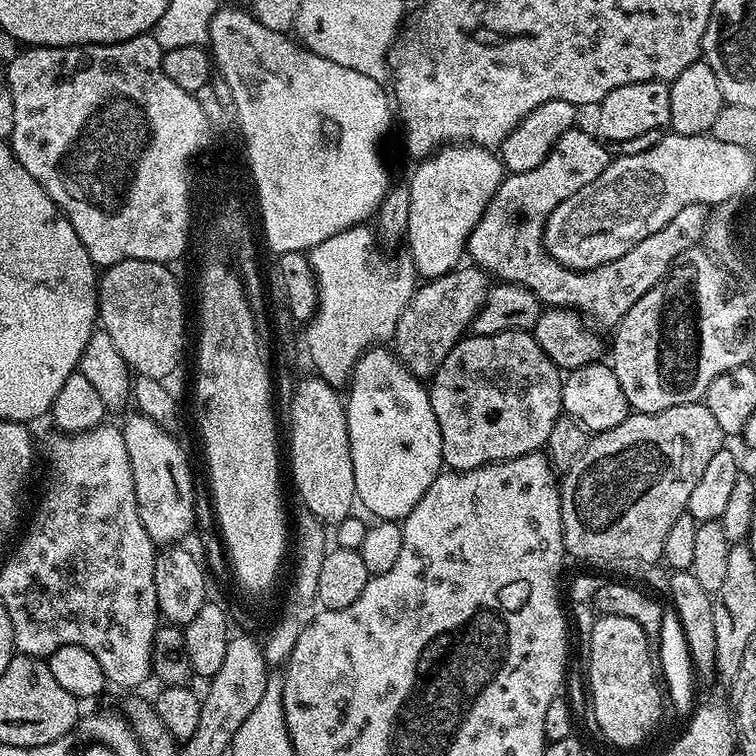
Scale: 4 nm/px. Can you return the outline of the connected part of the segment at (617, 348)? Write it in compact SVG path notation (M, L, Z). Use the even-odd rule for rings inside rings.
M697 246L683 252L677 260L673 260L672 268L655 286L646 290L630 310L622 318L622 322L616 325L612 336L612 357L610 363L614 374L618 374L618 383L622 385L622 394L626 394L629 409L638 412L661 412L670 410L670 406L682 406L683 404L695 404L703 401L706 390L710 390L710 382L718 378L718 374L726 374L726 370L734 370L738 366L749 363L748 357L748 304L747 299L742 298L741 294L734 293L732 279L727 268L721 264L716 257L706 253L703 247Z

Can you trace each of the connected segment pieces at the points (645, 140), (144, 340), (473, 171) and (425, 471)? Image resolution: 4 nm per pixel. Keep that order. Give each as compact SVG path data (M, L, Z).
M663 80L630 82L630 86L618 86L618 90L610 90L595 112L594 135L609 154L613 157L638 154L642 150L650 150L650 146L669 135L672 126L670 87Z
M123 260L117 264L109 264L99 273L98 276L98 324L106 334L110 334L110 339L114 341L114 346L118 349L118 354L128 363L129 369L136 376L145 376L155 380L167 381L168 375L180 364L180 351L184 348L184 292L180 289L180 284L176 281L176 276L171 272L168 264L159 264L149 260Z
M463 142L433 152L415 167L412 177L406 180L410 190L407 255L416 268L417 277L430 281L444 276L461 263L470 234L504 181L506 169L499 155Z
M377 346L360 355L346 388L344 413L348 423L350 458L354 462L354 486L359 507L364 507L376 520L403 522L442 471L442 430L438 430L438 418L434 418L428 389L421 377L415 376L397 358L395 351L388 349L387 352L386 349Z

